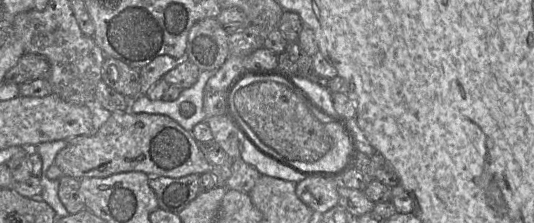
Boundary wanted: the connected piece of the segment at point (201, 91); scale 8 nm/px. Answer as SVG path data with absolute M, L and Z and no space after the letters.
M202 71L197 82L183 89L174 101L151 100L147 94L141 95L132 103L131 112L166 115L192 132L195 125L207 120L204 111L205 86L214 72Z

